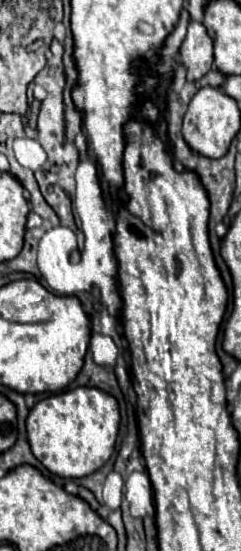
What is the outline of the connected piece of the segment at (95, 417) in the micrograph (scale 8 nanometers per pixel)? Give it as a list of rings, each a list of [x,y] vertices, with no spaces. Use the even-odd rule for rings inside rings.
[[[78,386],[40,400],[26,418],[28,442],[34,456],[60,478],[84,478],[104,466],[118,436],[118,402],[100,388]]]

